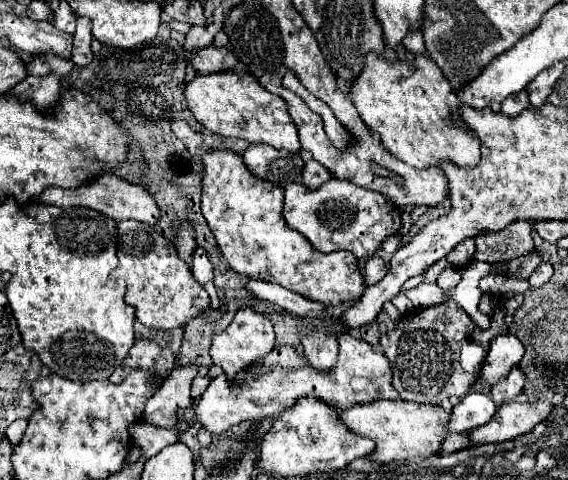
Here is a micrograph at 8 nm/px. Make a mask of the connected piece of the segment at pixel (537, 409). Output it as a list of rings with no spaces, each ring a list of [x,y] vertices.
[[[504,403],[498,407],[496,415],[482,427],[468,431],[468,439],[472,445],[484,443],[502,443],[510,441],[518,435],[524,435],[534,429],[540,421],[544,421],[552,411],[550,403]]]

